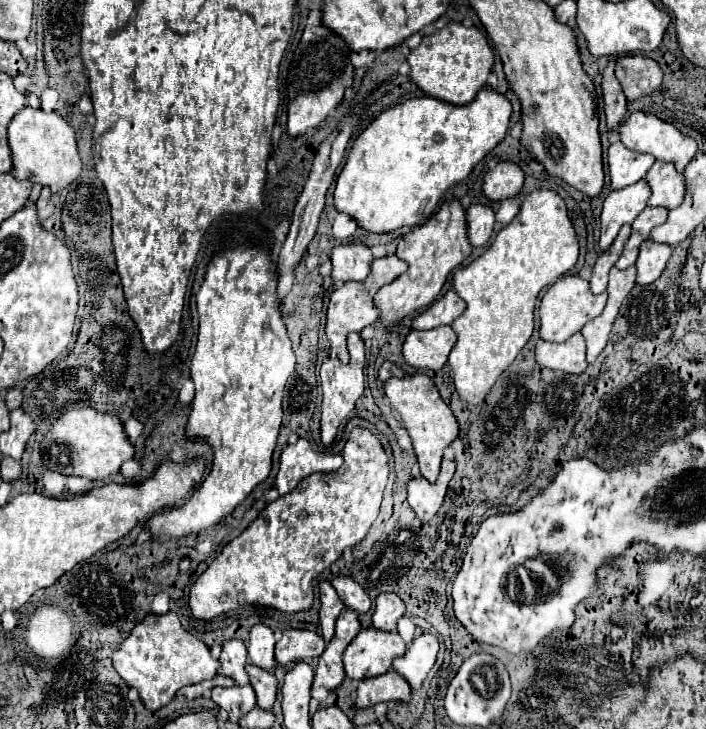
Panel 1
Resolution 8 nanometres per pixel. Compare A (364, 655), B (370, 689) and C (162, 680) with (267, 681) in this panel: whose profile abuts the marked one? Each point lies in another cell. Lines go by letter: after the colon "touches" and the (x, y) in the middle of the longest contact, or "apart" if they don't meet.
A: apart
B: apart
C: apart

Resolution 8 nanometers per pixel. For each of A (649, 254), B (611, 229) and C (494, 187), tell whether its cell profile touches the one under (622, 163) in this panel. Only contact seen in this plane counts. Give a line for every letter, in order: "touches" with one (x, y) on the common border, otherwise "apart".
A: apart
B: touches (628, 185)
C: apart

